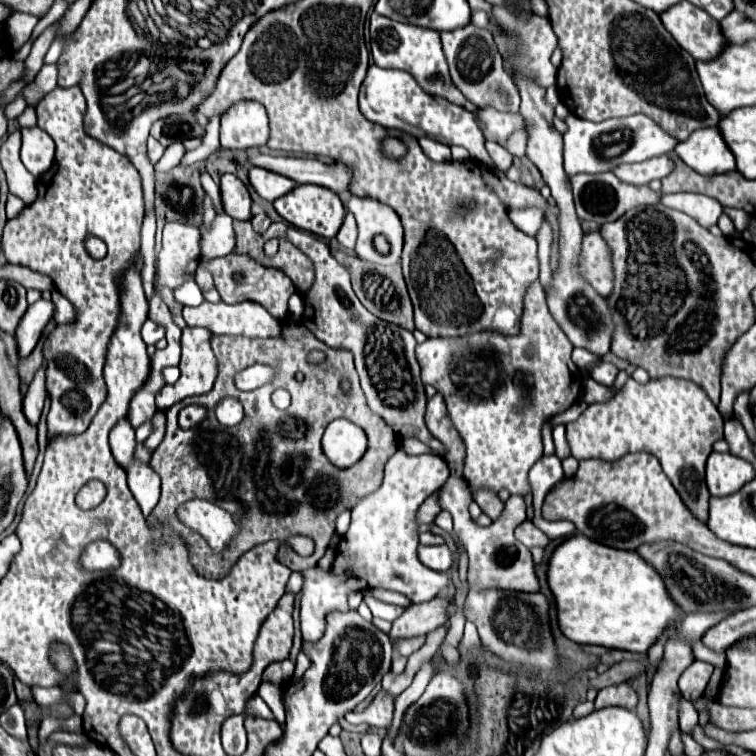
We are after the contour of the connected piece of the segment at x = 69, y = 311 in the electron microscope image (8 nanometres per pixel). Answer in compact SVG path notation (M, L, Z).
M53 289L53 303L55 303L55 307L57 307L57 311L55 311L55 321L59 323L59 325L67 325L67 323L73 323L75 319L77 319L77 309L73 307L73 303L67 299L67 297L63 297L57 289Z

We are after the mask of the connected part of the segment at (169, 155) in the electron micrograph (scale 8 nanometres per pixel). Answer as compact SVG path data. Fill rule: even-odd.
M173 143L173 145L169 145L167 149L165 149L165 155L161 157L161 161L159 161L159 165L161 165L161 169L163 171L169 171L169 169L173 169L179 161L181 161L181 157L185 155L185 149L183 149L183 145L181 143Z

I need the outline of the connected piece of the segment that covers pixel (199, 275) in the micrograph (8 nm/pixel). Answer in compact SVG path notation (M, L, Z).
M201 256L199 260L199 265L196 271L195 280L196 283L199 285L199 287L203 289L208 289L214 286L213 283L213 277L212 275L207 271L207 264L209 263L210 259Z

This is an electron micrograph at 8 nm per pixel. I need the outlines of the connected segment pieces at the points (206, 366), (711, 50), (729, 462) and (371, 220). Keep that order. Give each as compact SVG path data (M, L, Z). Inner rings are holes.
M185 327L181 339L181 377L173 385L165 385L157 393L157 407L167 409L185 397L207 393L217 377L217 361L209 345L209 331L201 327Z
M689 1L677 3L677 7L663 11L661 21L677 43L697 61L713 61L729 43L719 21Z
M711 453L707 459L707 487L711 489L711 495L733 495L753 479L753 465L741 457L731 453Z
M349 197L345 207L355 215L359 225L359 239L355 253L371 263L393 265L401 261L403 247L403 225L399 215L389 207L369 197ZM385 235L391 245L389 255L379 255L373 247L373 237Z

